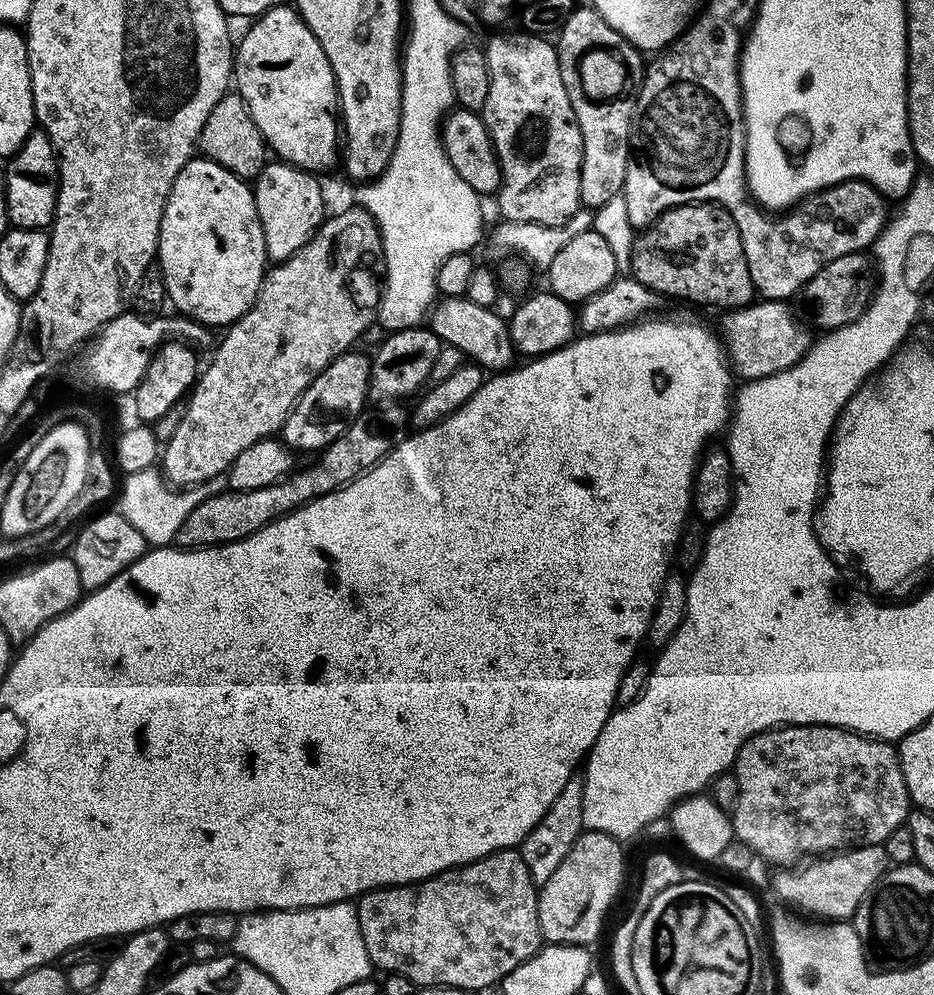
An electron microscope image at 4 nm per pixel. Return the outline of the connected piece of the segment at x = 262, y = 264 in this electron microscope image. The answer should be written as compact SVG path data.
M189 160L178 178L174 178L170 194L164 201L158 245L158 266L164 275L168 300L180 311L177 313L205 326L227 326L240 320L256 301L256 295L264 281L267 260L264 235L252 188L239 176L230 174L230 170L218 166L213 160Z

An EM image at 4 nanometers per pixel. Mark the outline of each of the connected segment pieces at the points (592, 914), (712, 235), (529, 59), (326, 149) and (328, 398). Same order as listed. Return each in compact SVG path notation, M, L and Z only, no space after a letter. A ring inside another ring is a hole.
M581 832L579 838L570 846L570 854L562 858L558 870L538 888L538 922L540 935L550 944L579 944L592 946L600 936L600 927L604 924L604 915L608 907L616 900L620 892L620 883L624 880L624 852L621 841L615 840L610 834L601 832Z
M707 202L671 208L647 228L639 229L630 276L661 297L681 296L696 304L713 304L719 310L743 308L757 295L738 222L719 204Z
M523 30L508 32L505 36L492 36L488 45L483 45L482 51L488 69L490 70L490 94L486 94L486 102L482 109L482 119L488 137L492 139L492 149L496 152L496 161L500 163L500 187L495 193L494 199L500 207L500 212L505 221L514 223L538 223L542 226L560 227L571 218L576 211L582 208L580 203L580 171L582 170L582 130L578 130L578 122L574 118L574 110L570 106L570 98L566 86L562 82L562 70L560 60L556 56L556 44L551 39L540 34L529 34Z
M281 6L278 8L271 8L270 11L265 12L263 16L253 19L251 21L251 24L252 24L252 29L250 29L249 32L246 33L245 36L241 38L241 40L239 37L238 47L235 49L235 52L234 52L234 88L235 88L235 91L240 93L240 96L246 102L246 106L248 107L248 109L250 110L250 114L254 118L254 126L258 126L258 130L261 132L262 135L264 135L265 145L267 145L267 147L271 149L271 151L273 148L273 150L276 151L278 155L280 155L277 157L279 157L279 159L283 161L283 163L292 164L293 166L295 166L295 168L303 168L305 172L310 172L313 174L321 174L320 172L326 171L327 168L334 167L335 164L337 167L337 164L338 164L338 116L337 116L336 111L338 108L338 93L336 90L336 75L334 74L334 70L330 66L330 62L326 58L326 50L322 50L322 46L318 42L318 38L314 38L314 34L306 26L306 22L303 20L303 18L300 17L300 13L296 11L295 7L288 6L287 8L287 6Z
M349 351L338 357L310 382L310 386L296 401L291 414L286 418L278 436L287 448L300 452L319 453L330 447L341 434L365 411L368 400L368 379L370 378L371 359L367 355Z

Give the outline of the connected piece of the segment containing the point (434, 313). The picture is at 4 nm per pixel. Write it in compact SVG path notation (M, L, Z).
M445 296L437 299L431 309L430 327L434 334L438 334L441 344L458 346L469 361L479 364L489 373L499 374L513 367L512 359L517 359L518 353L510 338L507 319L496 311L495 307L478 306L478 302L467 296Z

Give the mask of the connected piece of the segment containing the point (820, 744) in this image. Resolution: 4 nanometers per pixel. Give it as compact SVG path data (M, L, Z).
M786 724L783 728L770 728L766 732L757 732L738 750L734 773L738 782L738 799L736 807L730 812L730 817L735 839L757 857L760 855L762 859L769 860L772 864L780 864L776 866L796 866L805 858L831 854L837 850L847 849L851 844L856 846L879 844L884 837L889 836L895 828L901 827L907 821L910 811L908 787L902 774L899 751L887 740L862 736L859 732L851 732L849 728L835 728L825 724Z

